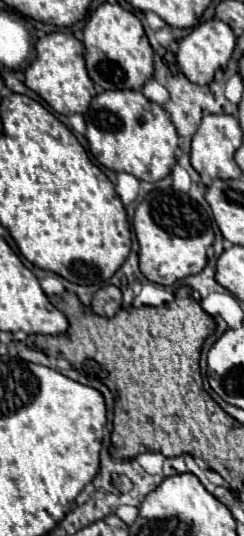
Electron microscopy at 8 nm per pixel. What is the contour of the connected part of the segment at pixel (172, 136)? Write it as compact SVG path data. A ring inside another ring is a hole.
M104 91L92 99L88 111L84 113L84 119L88 125L86 139L90 145L90 151L104 167L116 173L126 171L142 181L160 181L166 175L170 175L176 163L176 149L178 149L176 127L172 125L166 111L160 105L146 99L140 91Z

